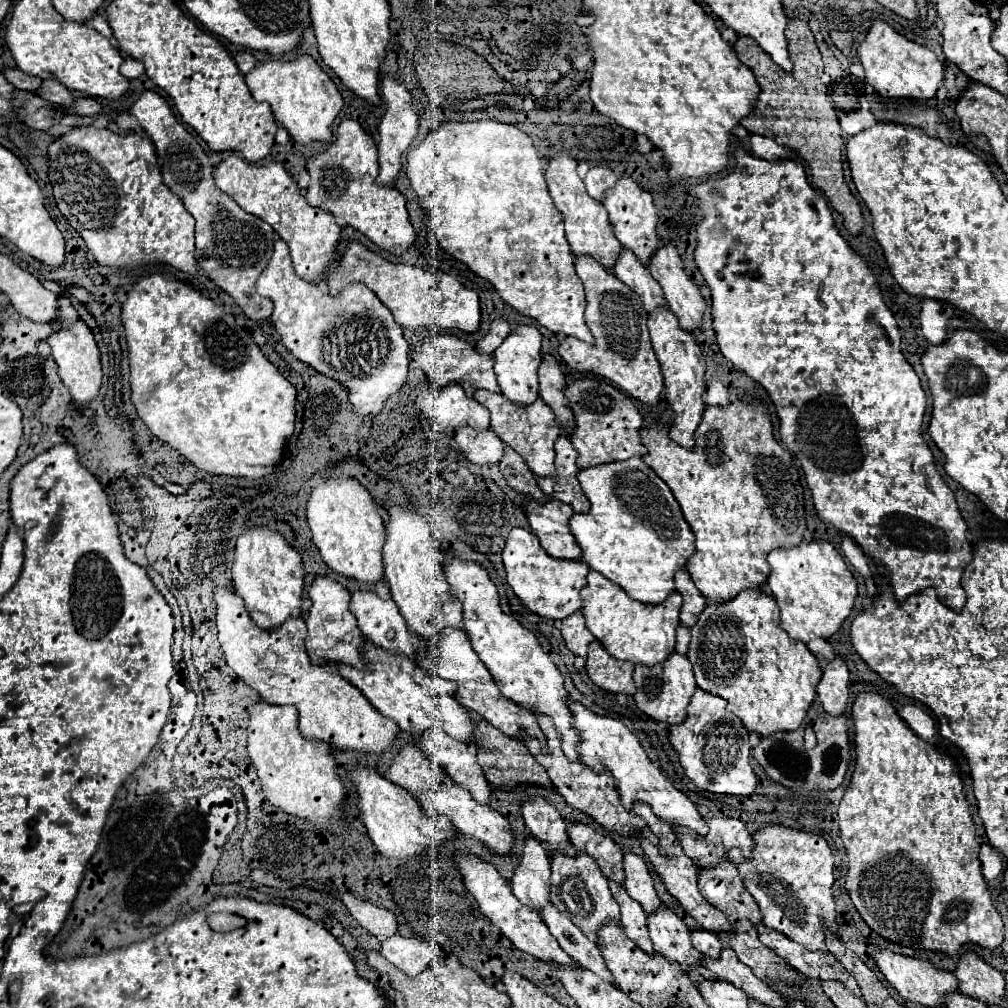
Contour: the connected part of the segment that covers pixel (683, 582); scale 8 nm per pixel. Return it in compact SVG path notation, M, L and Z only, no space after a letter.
M679 570L675 574L675 588L683 596L683 606L681 606L681 626L693 628L697 624L697 616L703 612L707 606L703 602L703 594L699 594L697 586L691 582L691 576L685 570Z

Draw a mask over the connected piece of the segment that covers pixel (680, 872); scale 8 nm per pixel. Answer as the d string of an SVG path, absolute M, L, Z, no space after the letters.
M639 806L639 810L635 810L635 814L637 814L637 816L641 816L641 818L647 822L649 830L657 836L659 844L653 844L653 842L651 842L651 840L647 840L645 836L639 836L641 848L643 848L643 852L647 854L647 858L651 860L651 864L653 864L653 868L655 868L657 876L663 880L663 884L665 884L667 892L669 892L669 894L671 894L671 896L673 896L673 898L683 906L685 914L687 914L687 916L691 916L691 918L695 918L695 920L699 922L699 926L701 926L703 930L707 930L707 932L713 932L713 934L733 932L733 926L727 922L725 914L723 914L723 912L719 912L715 906L711 906L711 904L709 904L709 902L699 894L699 888L697 888L699 868L697 868L697 866L695 866L695 862L691 862L691 858L687 858L687 854L683 852L683 848L681 848L681 844L679 844L679 840L677 840L675 830L673 830L671 826L667 826L665 822L659 822L659 818L655 818L655 816L651 814L651 810L647 810L647 806Z

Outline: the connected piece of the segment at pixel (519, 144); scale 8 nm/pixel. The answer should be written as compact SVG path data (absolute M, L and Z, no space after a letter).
M481 120L481 122L449 122L449 124L441 124L431 136L427 136L421 144L413 146L407 154L407 178L413 186L413 190L419 196L419 206L425 210L425 214L431 218L431 230L437 236L439 246L451 254L453 258L461 260L463 264L469 266L471 272L475 272L477 276L489 280L495 290L499 292L499 296L511 304L519 314L529 316L533 320L537 320L543 328L547 328L553 334L563 334L563 336L573 336L581 342L593 344L593 336L589 332L589 328L585 326L585 318L583 318L583 310L585 310L585 292L583 292L583 284L579 280L579 276L575 274L575 256L571 254L569 246L567 246L567 238L565 238L565 230L563 230L563 222L561 222L561 214L555 210L553 206L553 198L547 190L547 182L545 182L545 170L543 170L543 162L537 156L537 150L533 146L533 140L519 130L517 126L509 126L509 124L501 124L501 122L493 122L493 120Z

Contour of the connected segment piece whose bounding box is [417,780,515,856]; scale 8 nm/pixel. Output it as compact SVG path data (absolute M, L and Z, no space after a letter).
M445 780L437 790L431 790L431 792L425 792L425 794L419 794L419 804L421 808L429 814L429 816L447 816L459 832L463 834L469 834L477 840L481 840L491 854L499 854L499 856L509 856L513 852L513 840L515 840L515 834L507 822L507 818L503 818L499 812L491 810L489 806L483 806L483 804L477 804L471 794L467 794L467 790L463 790L461 786L457 786L455 782L451 780Z

